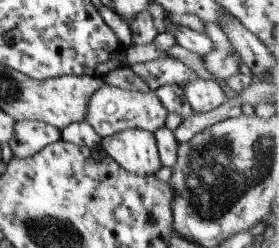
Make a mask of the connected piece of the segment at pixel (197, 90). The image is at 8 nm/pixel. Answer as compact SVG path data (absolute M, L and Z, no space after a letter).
M198 78L183 87L185 99L190 103L194 112L205 113L223 105L228 98L223 87L212 81Z

